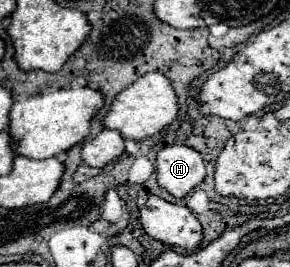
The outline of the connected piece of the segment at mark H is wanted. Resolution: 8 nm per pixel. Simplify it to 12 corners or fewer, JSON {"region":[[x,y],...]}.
{"region":[[187,145],[157,153],[157,183],[185,197],[205,179],[203,157]]}

